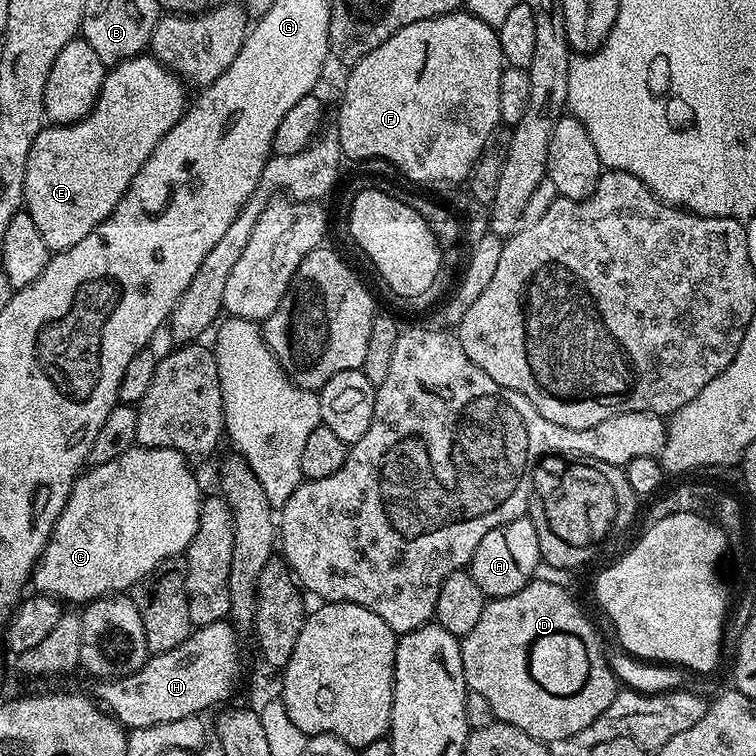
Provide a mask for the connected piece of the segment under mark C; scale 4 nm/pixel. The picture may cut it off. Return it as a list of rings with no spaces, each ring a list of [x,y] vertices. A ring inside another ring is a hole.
[[[134,446],[126,450],[126,454],[118,454],[114,462],[81,471],[54,526],[52,537],[32,569],[31,587],[45,596],[55,596],[64,602],[73,600],[77,606],[83,606],[99,596],[131,589],[166,558],[187,553],[200,525],[202,503],[200,484],[192,468],[190,461],[178,450]]]

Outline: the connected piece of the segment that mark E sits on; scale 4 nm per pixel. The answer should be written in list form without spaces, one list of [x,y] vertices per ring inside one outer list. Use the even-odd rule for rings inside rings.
[[[132,56],[107,69],[104,88],[88,115],[75,120],[73,124],[45,126],[38,138],[34,138],[30,158],[26,158],[24,208],[30,218],[34,218],[34,226],[38,226],[38,234],[42,234],[42,242],[46,242],[48,249],[58,253],[70,246],[78,246],[86,234],[111,216],[130,182],[134,182],[138,170],[142,170],[146,158],[150,158],[154,146],[158,146],[161,138],[183,118],[186,111],[184,91],[184,81],[155,56]]]

